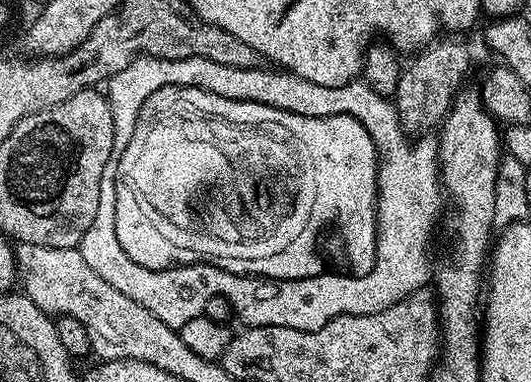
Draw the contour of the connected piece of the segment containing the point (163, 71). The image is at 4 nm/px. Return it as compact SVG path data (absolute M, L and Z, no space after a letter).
M139 56L135 58L134 63L126 70L116 72L110 79L108 79L108 85L105 87L104 93L110 100L110 107L112 108L112 124L114 125L114 139L112 140L112 159L117 160L124 152L124 148L128 148L128 140L132 140L132 132L136 128L136 120L138 119L138 113L140 108L148 100L148 96L152 96L152 92L156 92L160 88L165 86L195 86L201 90L207 90L212 92L216 96L224 96L225 98L231 98L232 100L244 100L245 102L259 102L260 104L268 104L272 108L280 108L281 110L287 110L293 114L307 114L313 118L323 118L324 116L332 116L333 114L347 114L352 116L356 120L360 120L360 124L364 124L364 128L368 128L368 132L372 136L372 140L376 144L378 149L378 259L376 264L372 268L372 272L368 272L368 276L363 278L356 278L349 273L343 272L343 274L325 274L325 272L319 272L312 278L298 278L296 281L276 281L274 279L262 279L257 276L243 276L241 274L229 274L226 270L221 270L219 266L213 264L199 264L199 265L175 265L168 270L149 270L141 266L138 270L138 274L134 274L134 268L136 264L129 258L124 252L124 248L120 248L120 240L116 240L116 176L114 170L108 168L104 172L104 176L100 180L100 208L96 208L96 216L92 219L92 225L88 227L88 232L84 232L84 240L76 248L84 256L84 260L88 260L88 268L92 268L92 272L96 272L96 276L101 276L103 280L108 280L108 284L112 284L112 288L116 288L120 292L124 292L124 296L131 297L132 300L144 308L148 308L148 312L152 312L160 320L164 320L164 324L180 328L184 324L188 324L188 320L193 318L201 318L205 313L208 302L213 298L221 296L229 304L233 313L238 314L244 321L245 325L249 326L272 326L272 327L286 327L296 328L298 331L316 331L324 326L326 323L330 323L332 319L340 315L370 315L375 314L378 311L383 311L384 308L391 307L392 304L403 302L406 298L410 297L410 294L414 290L423 289L431 281L432 278L432 265L430 266L430 241L434 238L434 225L438 222L438 217L442 214L442 198L444 202L444 187L442 184L441 170L438 167L438 143L430 136L422 136L411 140L406 131L402 129L400 120L398 119L398 110L395 108L393 101L384 96L380 96L376 92L372 92L372 88L368 88L365 82L361 80L355 80L344 84L343 86L337 86L336 88L324 88L320 84L312 84L312 80L304 80L300 76L295 74L288 74L278 68L266 68L270 70L262 70L263 68L255 68L253 70L241 70L240 68L228 68L228 64L216 64L212 60L204 60L203 58L185 58L184 60L168 60L167 58L148 58L145 56Z

